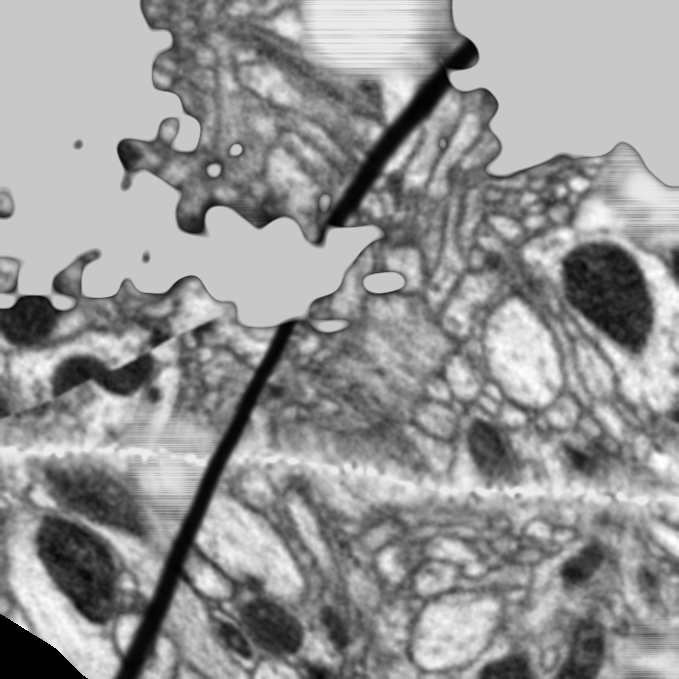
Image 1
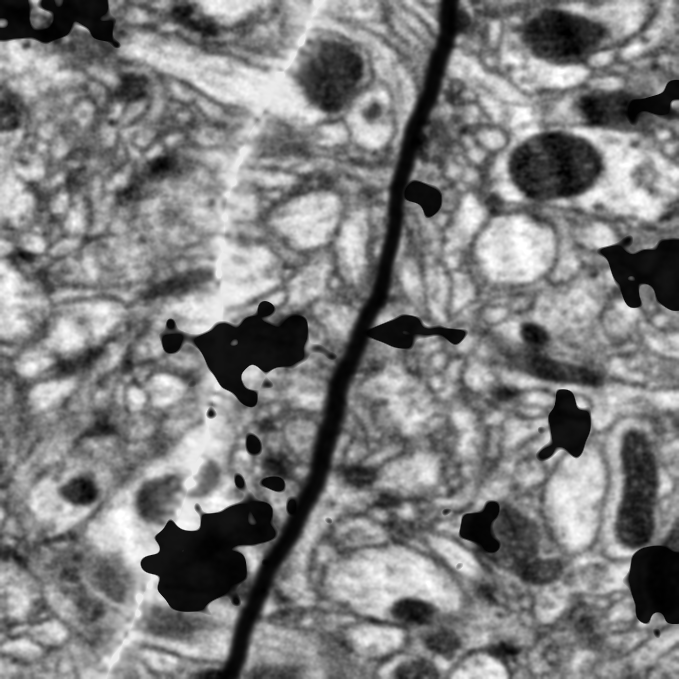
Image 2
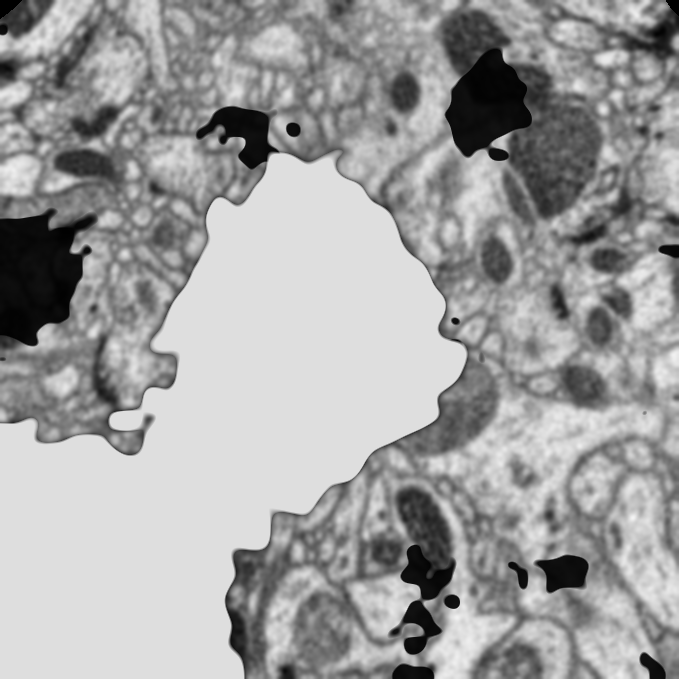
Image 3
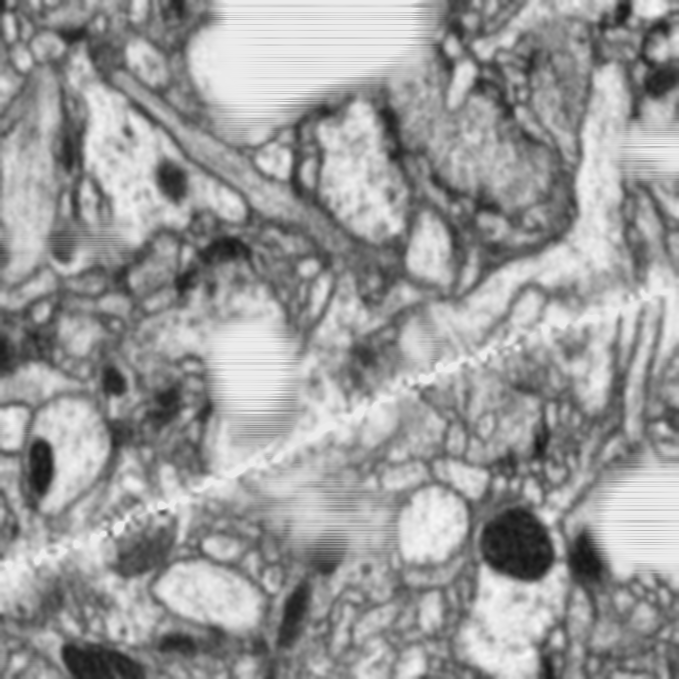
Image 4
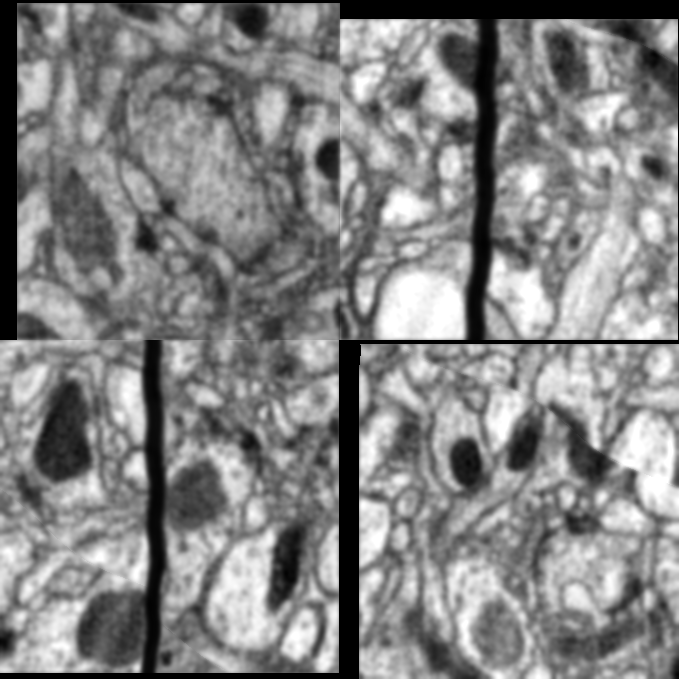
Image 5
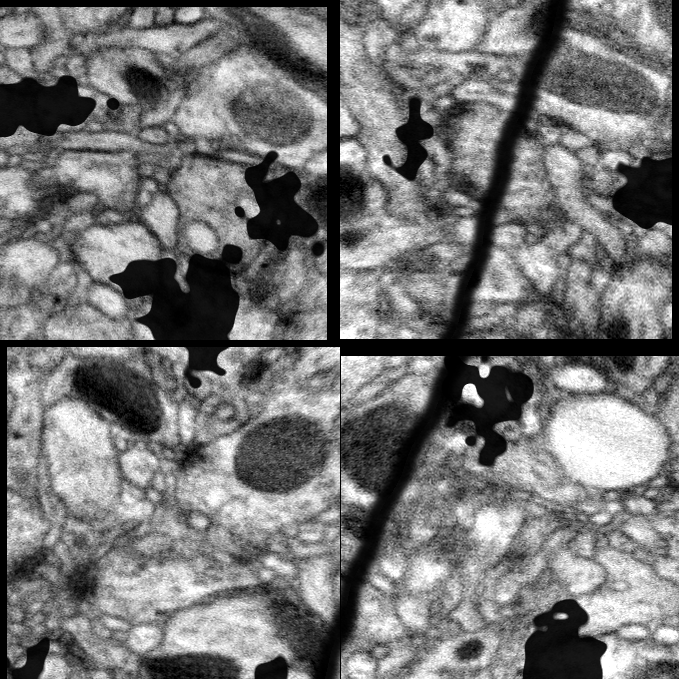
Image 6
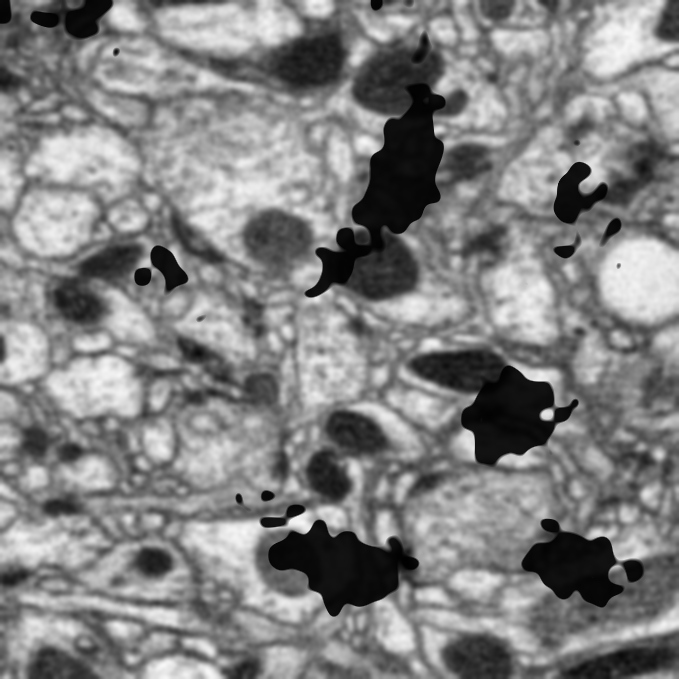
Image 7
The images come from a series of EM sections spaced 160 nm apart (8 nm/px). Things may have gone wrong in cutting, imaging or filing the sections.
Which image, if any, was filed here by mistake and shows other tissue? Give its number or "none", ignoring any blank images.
3

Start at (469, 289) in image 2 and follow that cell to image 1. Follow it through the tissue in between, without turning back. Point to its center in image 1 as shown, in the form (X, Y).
(464, 377)

